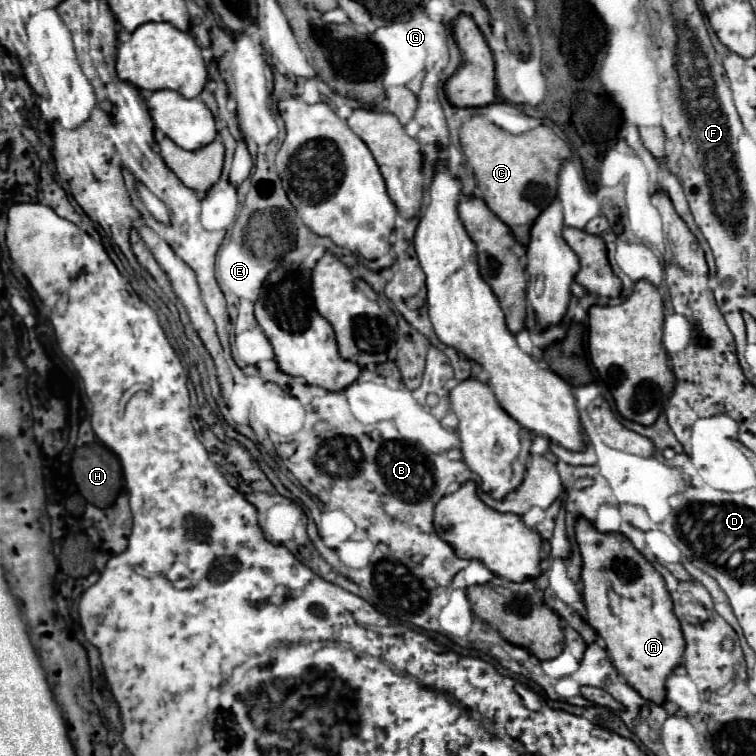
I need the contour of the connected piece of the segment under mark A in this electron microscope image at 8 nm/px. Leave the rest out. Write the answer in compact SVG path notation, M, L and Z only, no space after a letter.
M577 520L577 544L579 544L579 552L581 552L581 558L583 558L583 572L581 572L581 582L585 586L583 590L583 604L587 608L587 624L593 626L597 630L597 634L605 640L605 648L607 648L607 654L609 658L613 660L613 666L619 670L619 674L623 674L623 678L627 680L627 684L631 688L635 688L645 700L651 700L655 704L663 704L665 702L665 680L667 676L681 664L681 658L683 658L683 650L685 650L685 638L683 638L683 632L681 632L681 626L679 626L679 620L677 616L673 614L673 602L671 602L671 594L667 592L667 586L665 586L665 580L663 576L653 568L653 564L621 534L601 534L595 526L591 526L591 522L587 520Z

